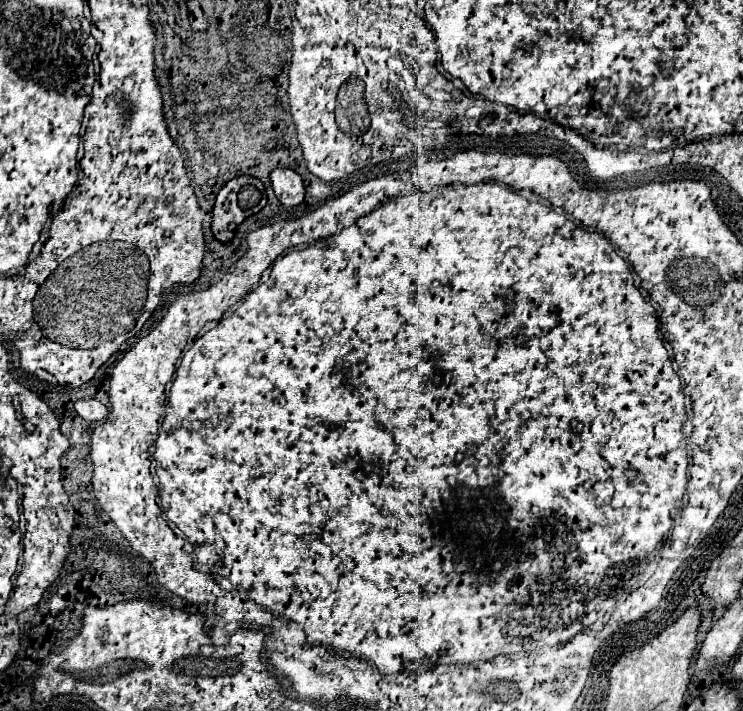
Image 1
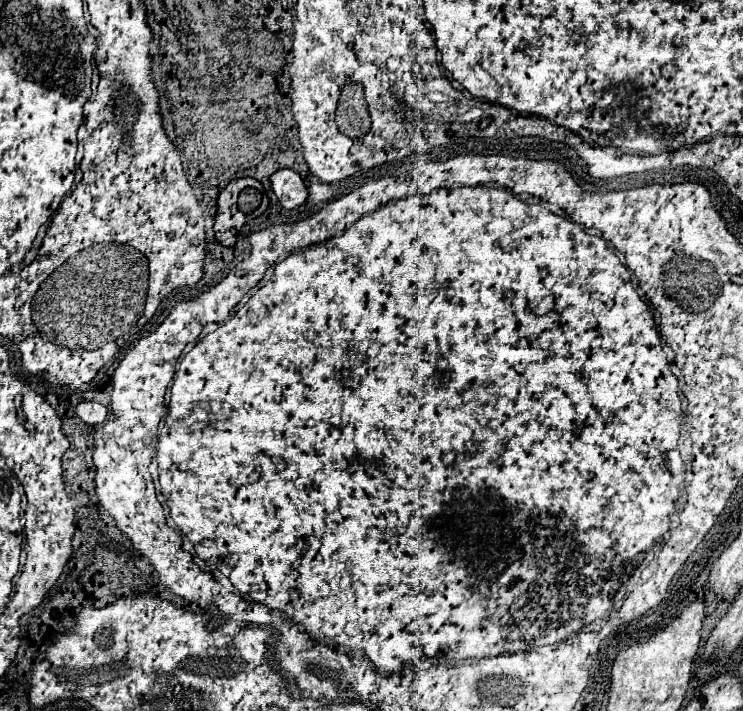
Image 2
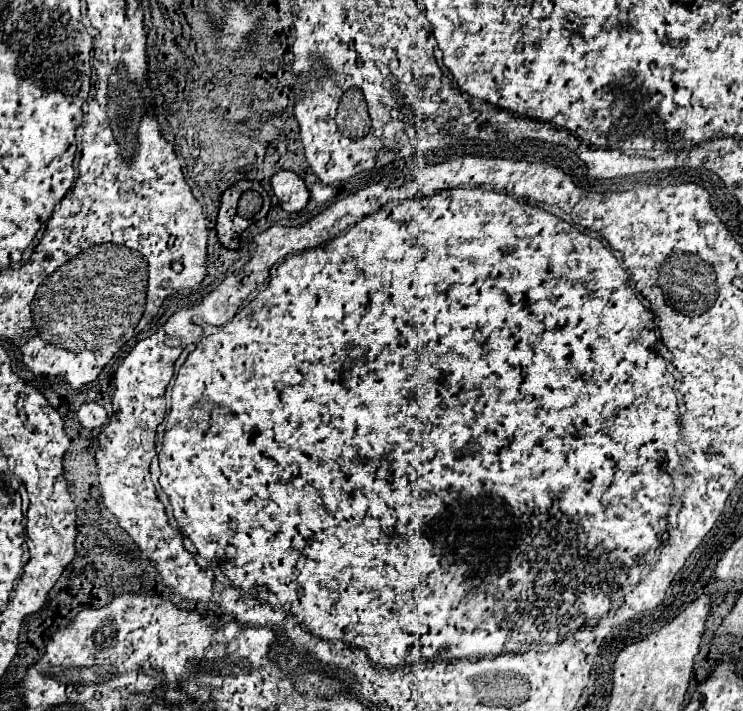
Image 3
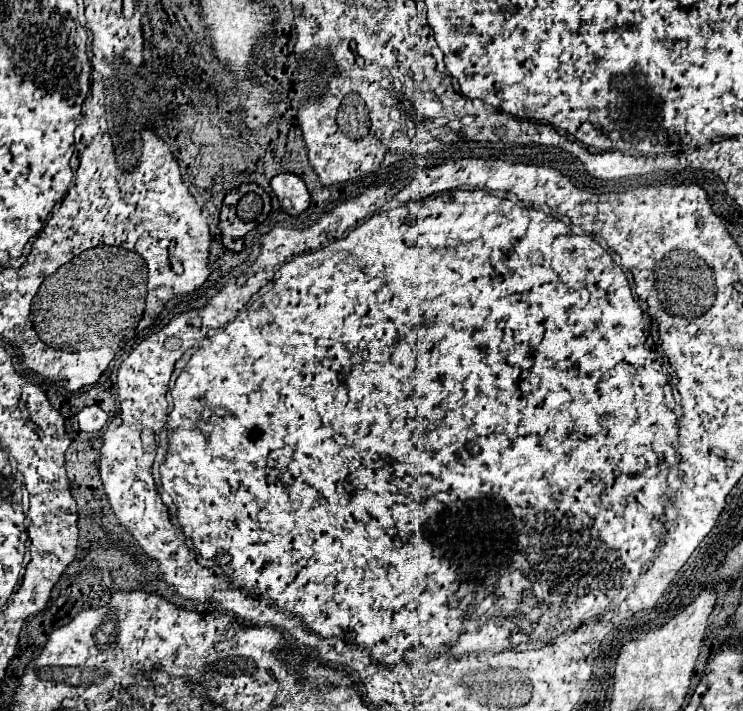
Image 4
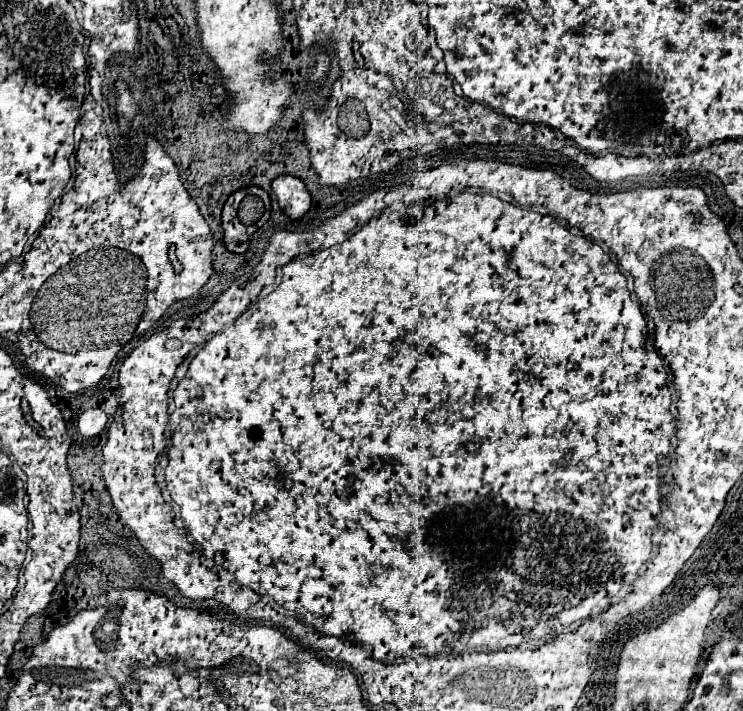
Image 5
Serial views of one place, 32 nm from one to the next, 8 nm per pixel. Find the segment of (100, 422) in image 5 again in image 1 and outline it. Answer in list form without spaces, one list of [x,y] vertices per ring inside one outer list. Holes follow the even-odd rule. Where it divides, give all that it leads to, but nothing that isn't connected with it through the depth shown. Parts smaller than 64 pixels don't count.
[[[78,400],[74,404],[74,408],[76,408],[78,416],[84,418],[86,422],[100,422],[108,414],[106,406],[102,402],[98,402],[98,400]]]

